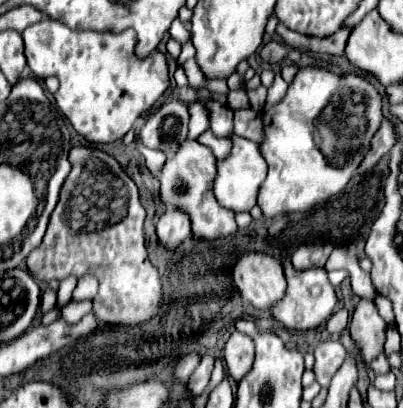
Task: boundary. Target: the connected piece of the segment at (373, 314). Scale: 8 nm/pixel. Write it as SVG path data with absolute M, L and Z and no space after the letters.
M360 301L352 321L350 321L350 337L360 349L362 361L368 365L384 351L384 333L386 321L378 315L374 301Z

